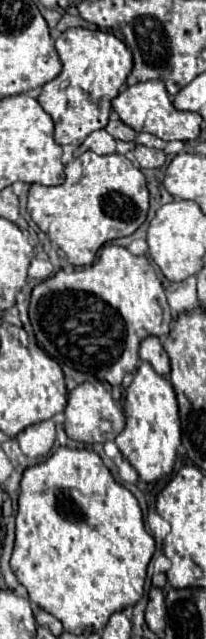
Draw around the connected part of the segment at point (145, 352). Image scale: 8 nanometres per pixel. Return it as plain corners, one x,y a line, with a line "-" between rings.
148,336
146,340
142,340
142,344
140,344
140,358
146,360
146,362
150,362
152,368
154,368
160,376
168,376
168,374
170,374
168,354
166,354
160,338

